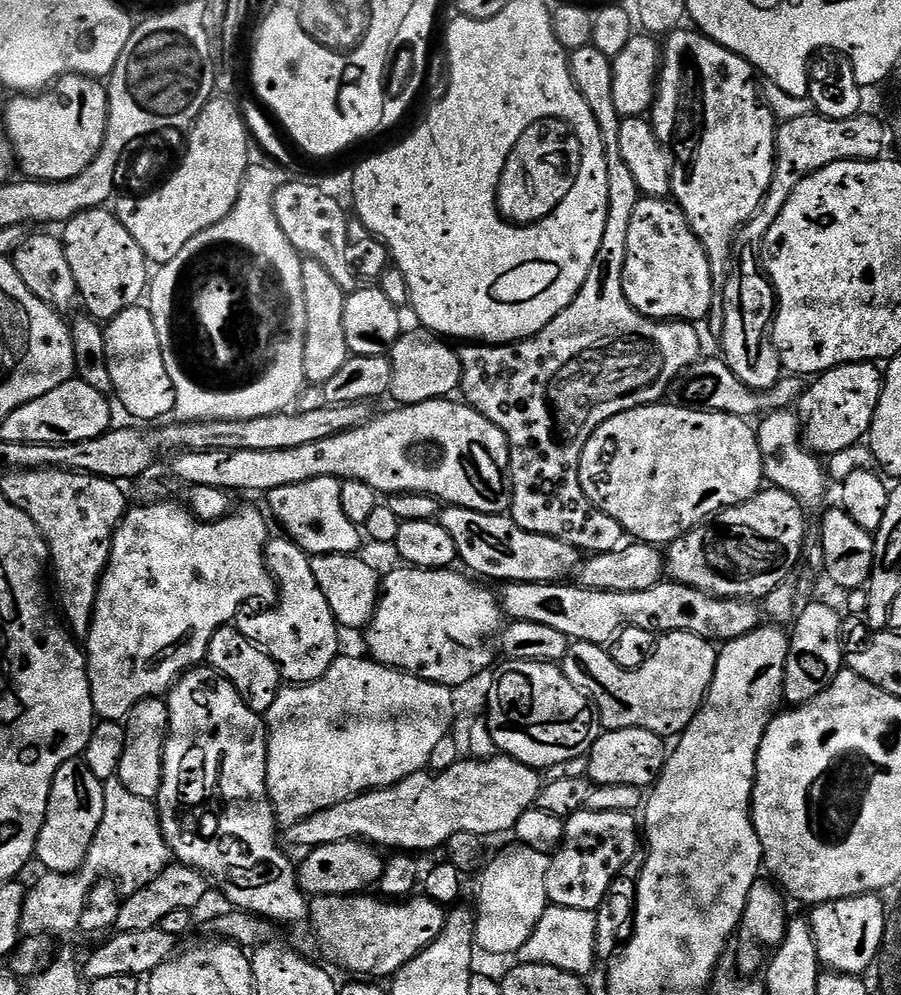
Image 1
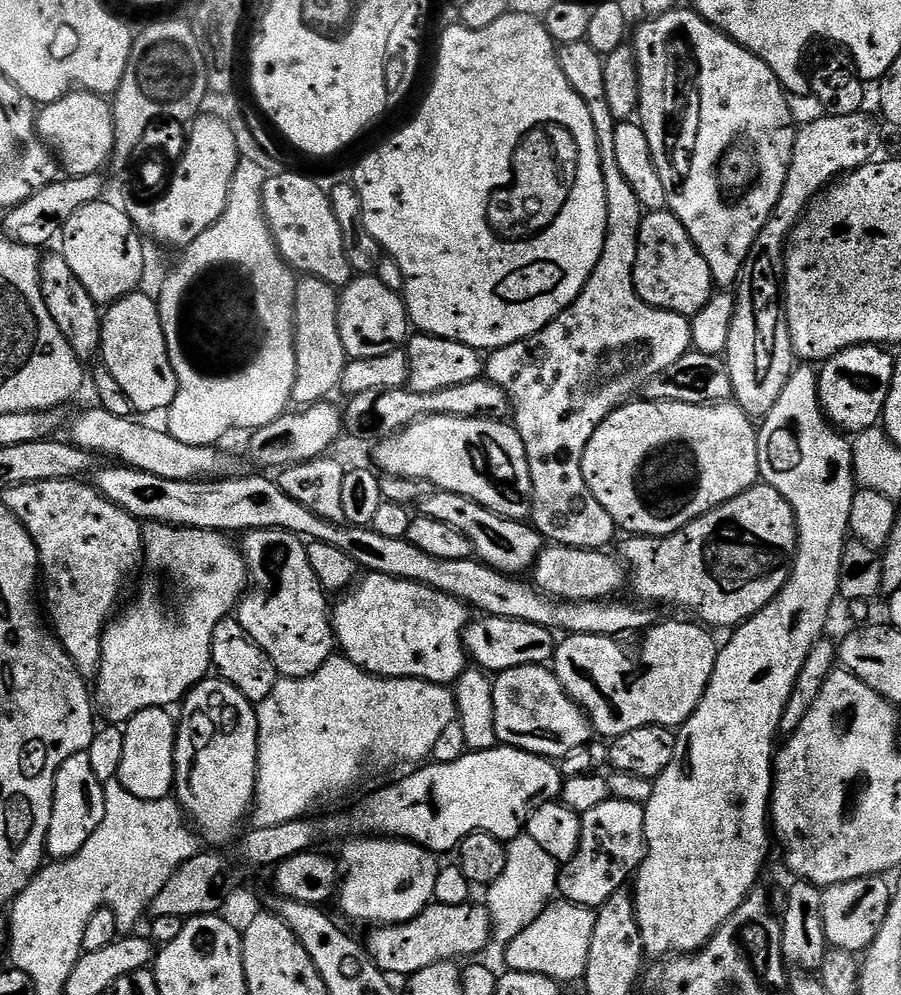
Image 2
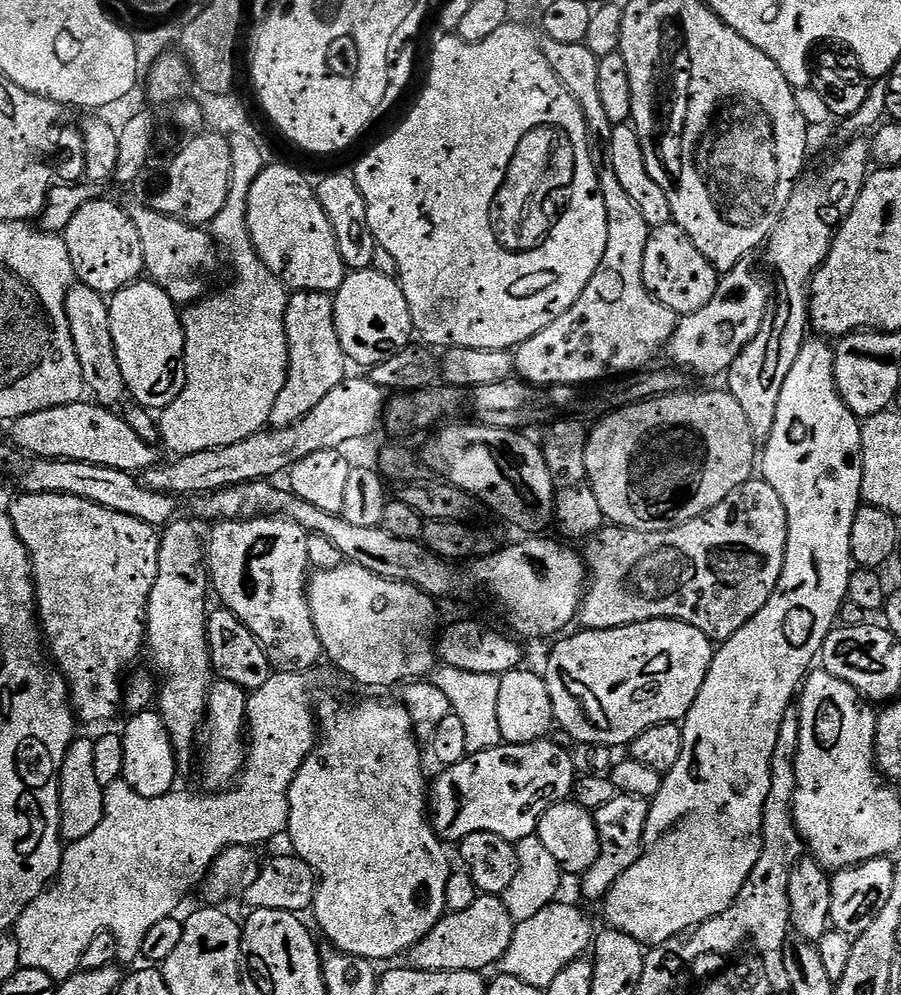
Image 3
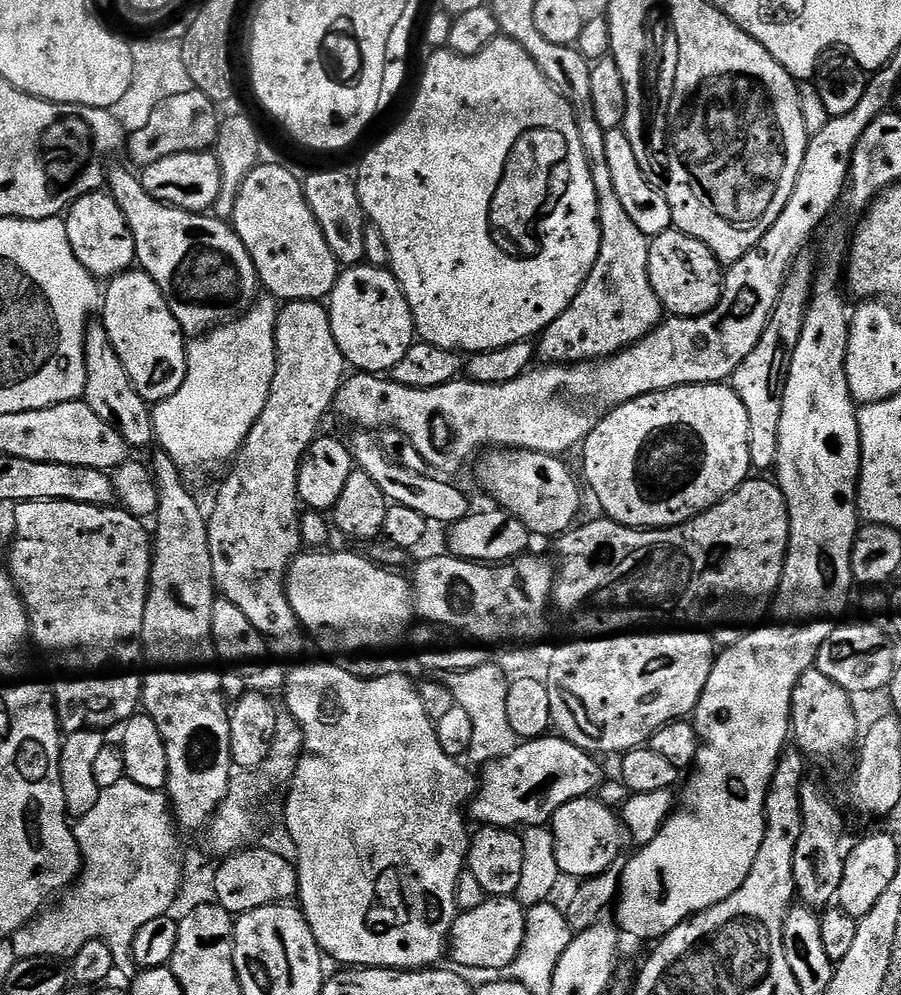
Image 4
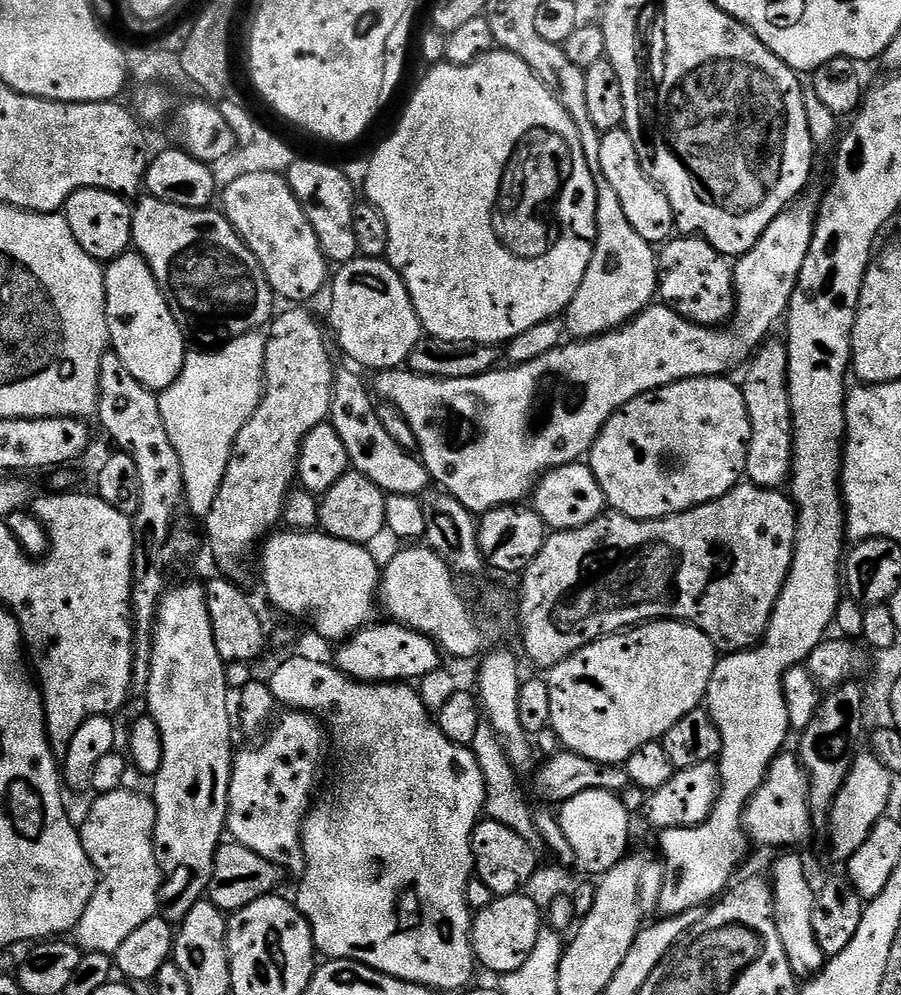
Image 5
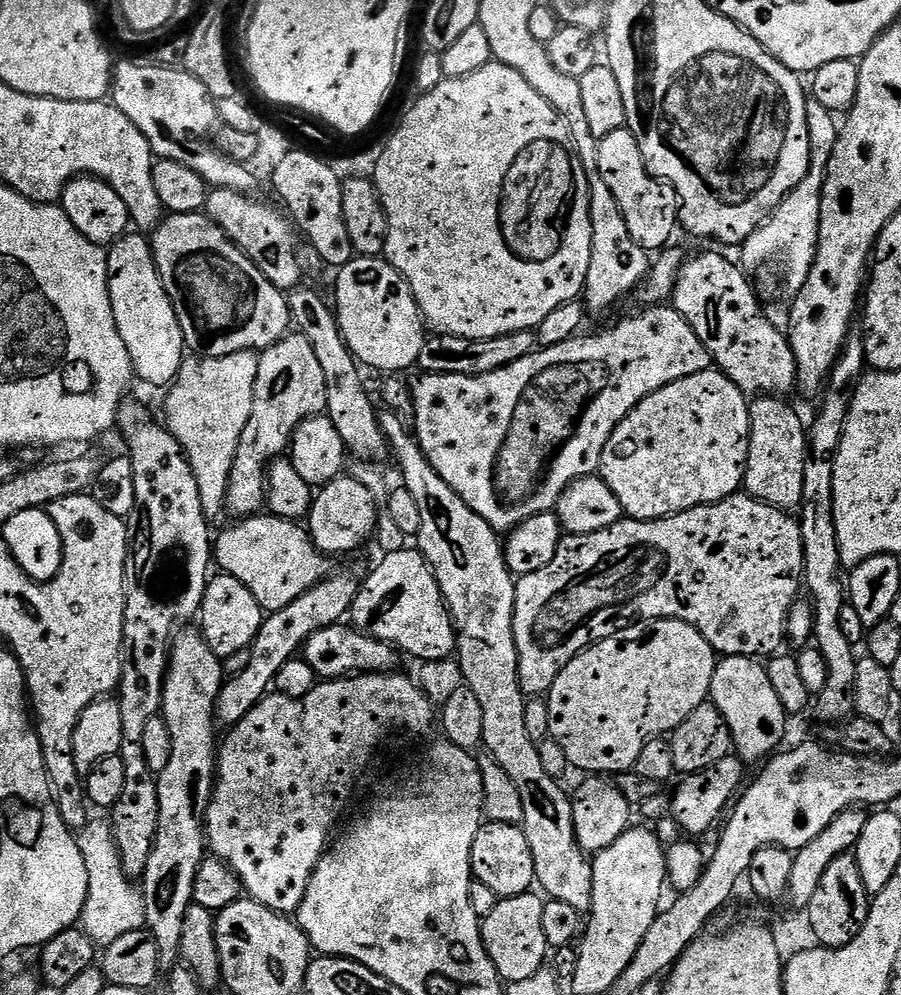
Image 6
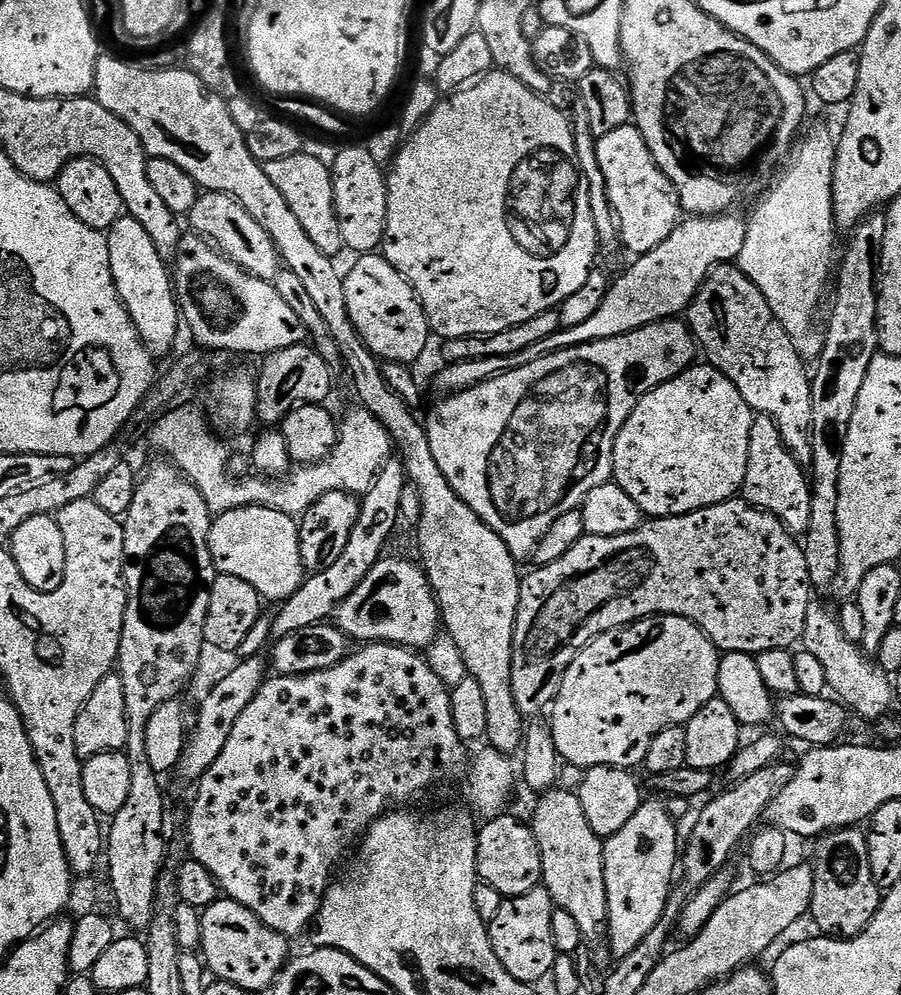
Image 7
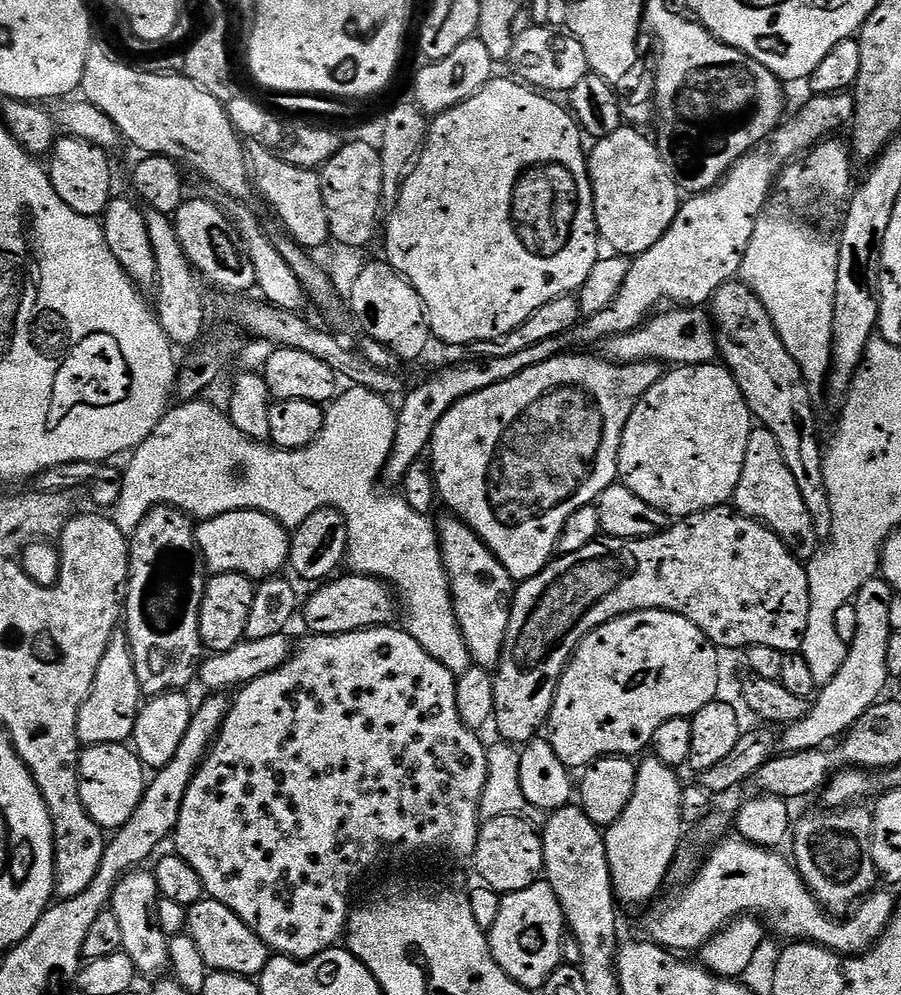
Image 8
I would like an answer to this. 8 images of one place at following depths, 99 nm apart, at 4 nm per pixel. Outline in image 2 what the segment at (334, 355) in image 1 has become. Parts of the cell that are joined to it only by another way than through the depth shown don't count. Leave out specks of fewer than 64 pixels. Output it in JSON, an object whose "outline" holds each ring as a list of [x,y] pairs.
{"outline":[[[317,276],[297,279],[296,301],[296,343],[297,376],[294,378],[291,403],[307,406],[327,401],[328,396],[340,387],[342,370],[346,363],[346,353],[340,337],[340,301],[333,285]]]}

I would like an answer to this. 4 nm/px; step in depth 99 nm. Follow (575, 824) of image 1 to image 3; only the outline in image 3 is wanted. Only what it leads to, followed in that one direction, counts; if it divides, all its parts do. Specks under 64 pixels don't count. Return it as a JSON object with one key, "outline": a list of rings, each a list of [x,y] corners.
{"outline":[[[617,794],[610,802],[606,802],[606,806],[595,809],[600,849],[598,858],[594,858],[594,864],[582,873],[582,879],[579,881],[586,899],[603,901],[614,882],[618,882],[618,878],[622,878],[622,874],[626,874],[626,870],[630,870],[630,866],[638,862],[644,847],[644,828],[648,825],[649,807],[649,801],[642,798]]]}

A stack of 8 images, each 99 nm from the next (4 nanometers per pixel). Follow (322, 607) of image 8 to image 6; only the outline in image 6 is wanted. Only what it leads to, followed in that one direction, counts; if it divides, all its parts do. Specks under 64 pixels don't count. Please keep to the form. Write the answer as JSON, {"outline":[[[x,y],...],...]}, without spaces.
{"outline":[[[415,547],[400,548],[397,552],[382,557],[380,565],[368,577],[363,577],[358,594],[352,603],[350,620],[359,632],[385,640],[399,649],[403,655],[405,652],[406,655],[413,656],[417,662],[446,660],[456,650],[456,629],[452,626],[452,616],[448,612],[447,604],[444,603],[444,595],[440,592],[436,574],[424,555]]]}

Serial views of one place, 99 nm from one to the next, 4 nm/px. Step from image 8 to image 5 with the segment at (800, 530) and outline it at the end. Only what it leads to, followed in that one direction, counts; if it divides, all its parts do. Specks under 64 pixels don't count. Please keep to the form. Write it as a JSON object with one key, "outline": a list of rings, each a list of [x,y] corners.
{"outline":[[[769,338],[756,349],[746,365],[742,391],[750,418],[750,442],[746,476],[759,488],[783,489],[792,474],[792,411],[788,393],[788,346],[783,339]]]}

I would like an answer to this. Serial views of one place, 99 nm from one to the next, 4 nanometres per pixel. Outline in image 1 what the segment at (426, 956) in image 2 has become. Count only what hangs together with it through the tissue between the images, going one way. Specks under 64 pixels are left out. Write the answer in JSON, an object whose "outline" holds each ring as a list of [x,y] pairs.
{"outline":[[[372,894],[315,897],[310,904],[310,925],[329,958],[337,960],[342,967],[361,972],[364,978],[391,978],[442,934],[446,908],[423,894],[411,898],[368,895]]]}

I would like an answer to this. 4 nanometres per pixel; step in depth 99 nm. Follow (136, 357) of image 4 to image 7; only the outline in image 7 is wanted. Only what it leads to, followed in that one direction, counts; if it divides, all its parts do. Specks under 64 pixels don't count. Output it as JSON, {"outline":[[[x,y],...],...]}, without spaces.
{"outline":[[[123,215],[114,222],[114,226],[107,229],[108,249],[110,250],[110,270],[114,278],[114,286],[118,290],[120,300],[126,306],[142,342],[148,348],[148,353],[153,358],[161,358],[176,344],[176,335],[182,332],[182,317],[180,305],[176,298],[176,289],[172,287],[172,274],[169,265],[158,254],[158,249],[154,246],[154,241],[150,239],[150,234],[130,215]]]}

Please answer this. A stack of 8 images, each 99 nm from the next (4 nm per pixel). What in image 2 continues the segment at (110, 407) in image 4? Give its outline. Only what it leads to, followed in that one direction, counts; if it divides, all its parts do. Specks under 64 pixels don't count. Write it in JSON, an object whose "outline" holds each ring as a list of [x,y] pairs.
{"outline":[[[62,254],[45,255],[40,262],[40,284],[44,287],[46,310],[50,310],[50,318],[54,318],[54,326],[62,330],[62,338],[70,342],[70,350],[82,362],[97,359],[100,356],[100,326],[102,323],[101,305],[86,294],[86,286],[74,278],[74,270],[70,270],[70,262]]]}

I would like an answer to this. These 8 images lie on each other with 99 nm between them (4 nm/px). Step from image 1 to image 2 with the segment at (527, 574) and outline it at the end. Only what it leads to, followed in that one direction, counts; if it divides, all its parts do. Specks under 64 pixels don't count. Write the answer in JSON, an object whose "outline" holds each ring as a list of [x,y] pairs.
{"outline":[[[437,491],[418,505],[421,516],[429,516],[438,522],[446,522],[446,526],[454,526],[454,530],[462,533],[472,543],[475,559],[482,560],[491,568],[509,574],[524,574],[533,567],[537,556],[544,551],[546,541],[531,523],[523,520],[510,520],[491,512],[478,502],[466,498],[462,494]]]}

